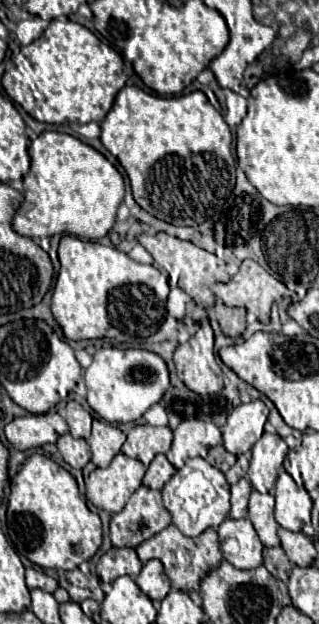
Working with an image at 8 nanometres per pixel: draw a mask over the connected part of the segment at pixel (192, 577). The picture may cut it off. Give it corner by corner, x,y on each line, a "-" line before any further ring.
170,525
162,533
154,535
150,541
146,541
144,545
140,545
136,549
136,553
138,553
138,557
142,561
160,559
162,565
164,565
164,569
166,569
166,575
168,575
172,587
180,589
184,593
200,591
200,581
222,563
222,553
220,553
220,543
218,543
216,529
206,529
198,537
186,537
186,535
180,533
180,529
176,529
174,525

